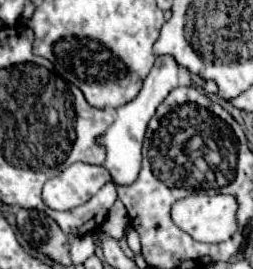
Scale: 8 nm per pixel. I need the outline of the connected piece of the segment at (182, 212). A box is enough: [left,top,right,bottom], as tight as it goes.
[173,195,237,241]

